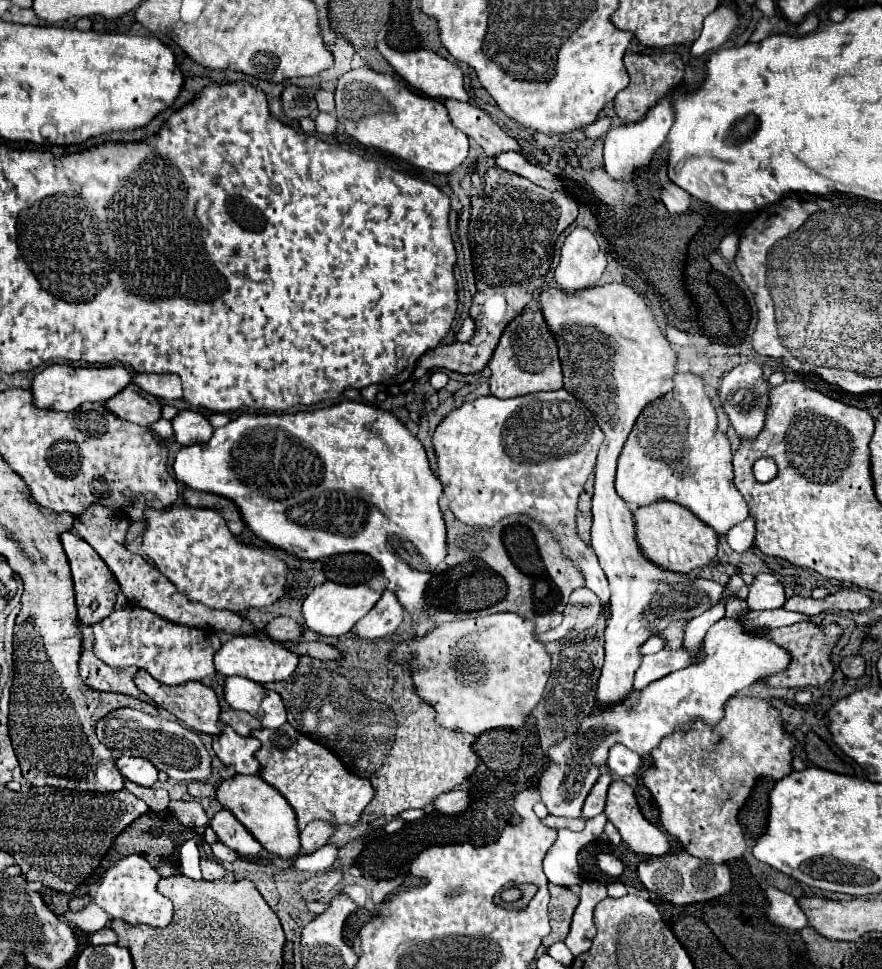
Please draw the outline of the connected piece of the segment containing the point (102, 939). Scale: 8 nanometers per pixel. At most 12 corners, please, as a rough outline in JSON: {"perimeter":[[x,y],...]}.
{"perimeter":[[111,929],[91,934],[95,946],[117,944],[118,937]]}

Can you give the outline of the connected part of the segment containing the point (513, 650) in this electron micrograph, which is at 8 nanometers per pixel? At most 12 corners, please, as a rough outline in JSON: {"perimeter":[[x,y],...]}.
{"perimeter":[[444,622],[412,664],[440,726],[520,728],[550,678],[534,622]]}

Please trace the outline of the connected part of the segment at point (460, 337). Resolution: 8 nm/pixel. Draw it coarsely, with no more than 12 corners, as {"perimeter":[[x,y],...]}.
{"perimeter":[[466,318],[454,342],[466,342],[474,334],[474,322]]}

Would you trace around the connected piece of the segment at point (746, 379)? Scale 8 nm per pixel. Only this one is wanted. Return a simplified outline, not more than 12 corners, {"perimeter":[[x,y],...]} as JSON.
{"perimeter":[[756,362],[722,376],[716,400],[740,442],[762,430],[770,386]]}

